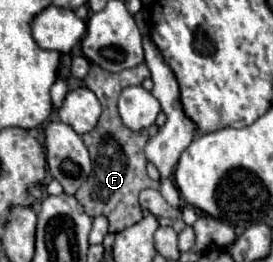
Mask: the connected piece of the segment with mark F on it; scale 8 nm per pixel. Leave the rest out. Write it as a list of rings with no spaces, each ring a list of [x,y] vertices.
[[[145,63],[139,67],[133,67],[131,71],[121,71],[119,75],[111,75],[111,71],[103,71],[101,67],[91,65],[89,75],[85,79],[85,85],[97,95],[103,113],[99,117],[99,123],[83,135],[83,141],[87,143],[87,149],[91,151],[91,161],[93,161],[93,171],[89,179],[83,183],[83,187],[75,193],[77,201],[83,205],[85,213],[89,217],[107,217],[109,219],[109,233],[119,233],[137,221],[141,221],[143,211],[139,207],[137,195],[145,187],[159,187],[159,181],[149,179],[145,165],[147,157],[143,155],[143,147],[147,145],[147,139],[151,139],[159,127],[149,127],[143,131],[131,131],[123,125],[119,111],[117,111],[117,99],[121,91],[127,85],[141,85],[143,79],[149,77],[149,69]]]

